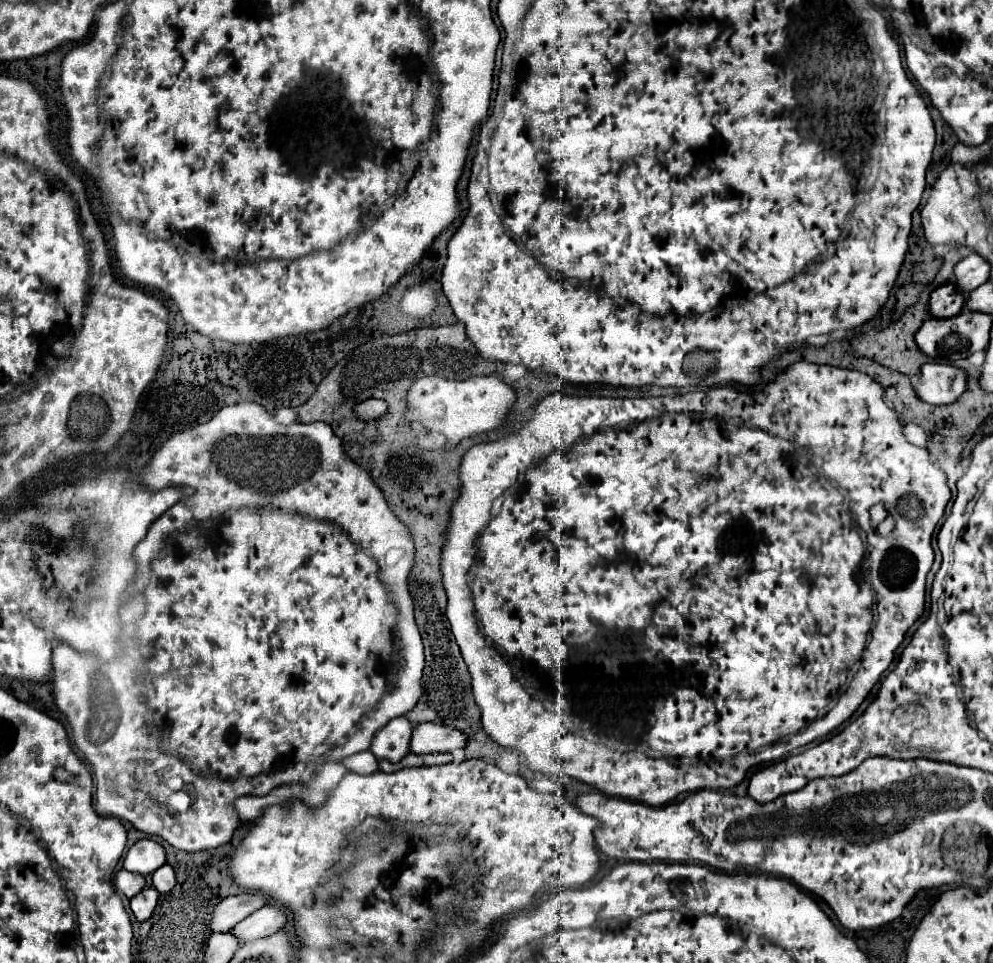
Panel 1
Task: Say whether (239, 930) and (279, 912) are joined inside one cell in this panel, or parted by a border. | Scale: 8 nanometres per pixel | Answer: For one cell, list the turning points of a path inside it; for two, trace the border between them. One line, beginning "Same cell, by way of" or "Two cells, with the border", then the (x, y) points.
Same cell, by way of (259, 925)

